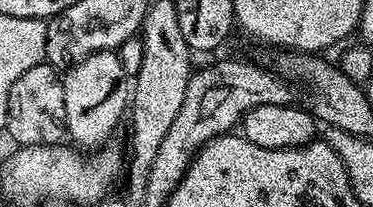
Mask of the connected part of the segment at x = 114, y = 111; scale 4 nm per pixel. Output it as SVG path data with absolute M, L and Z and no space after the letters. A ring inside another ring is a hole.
M113 50L87 54L75 62L78 63L70 71L65 71L62 80L66 132L75 147L94 148L103 140L109 139L106 137L113 132L118 121L121 118L123 121L132 93L132 82Z

